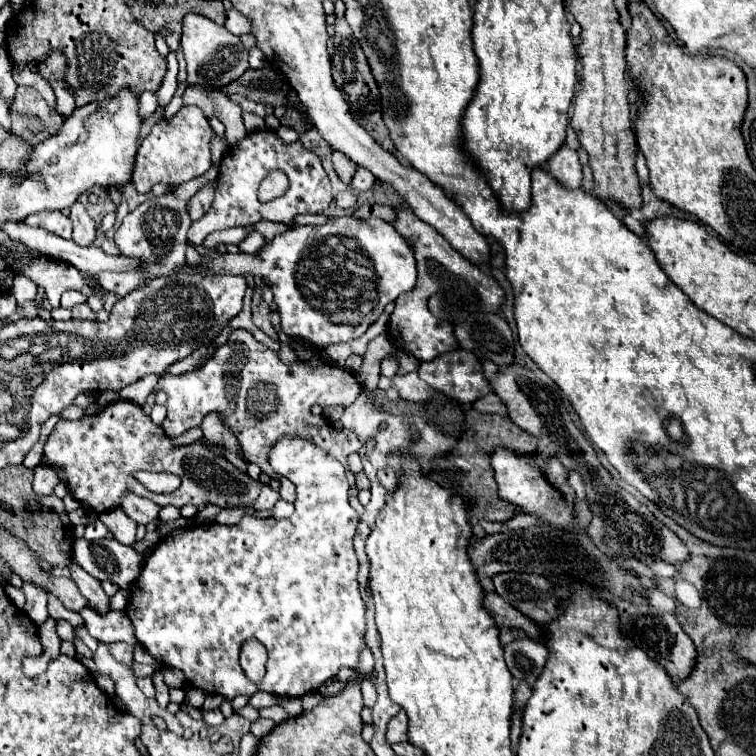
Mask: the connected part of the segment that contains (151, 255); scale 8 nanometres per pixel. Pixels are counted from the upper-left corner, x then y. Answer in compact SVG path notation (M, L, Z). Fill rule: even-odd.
M213 165L205 175L191 179L189 183L181 183L175 187L179 195L167 193L163 197L153 197L145 203L141 203L137 209L133 209L121 223L121 227L115 233L115 243L119 245L123 255L143 259L143 269L147 277L161 277L161 275L173 275L179 273L185 267L185 247L187 247L187 229L191 225L187 205L189 199L207 183L217 179L217 167Z

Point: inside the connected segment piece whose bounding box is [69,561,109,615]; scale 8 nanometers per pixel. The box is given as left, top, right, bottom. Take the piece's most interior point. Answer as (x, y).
(91, 588)

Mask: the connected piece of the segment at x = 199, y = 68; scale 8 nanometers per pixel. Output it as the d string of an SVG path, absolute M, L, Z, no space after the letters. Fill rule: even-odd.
M189 13L183 19L183 37L181 47L187 61L187 79L193 85L205 85L205 87L225 87L231 81L239 79L237 73L245 73L249 69L247 63L247 49L241 45L239 37L229 33L223 25L217 25L215 21Z

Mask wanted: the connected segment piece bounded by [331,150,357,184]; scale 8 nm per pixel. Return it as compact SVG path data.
M335 150L332 152L331 161L341 181L346 184L350 184L351 179L355 174L357 165L346 155Z

